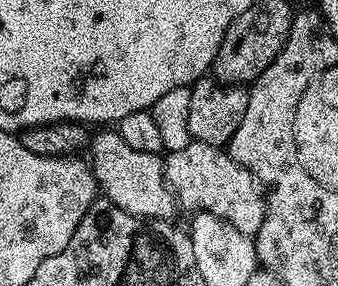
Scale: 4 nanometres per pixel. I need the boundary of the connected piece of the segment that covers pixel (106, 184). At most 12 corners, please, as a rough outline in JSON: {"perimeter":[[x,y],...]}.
{"perimeter":[[91,136],[103,198],[139,219],[171,220],[178,204],[164,159]]}

